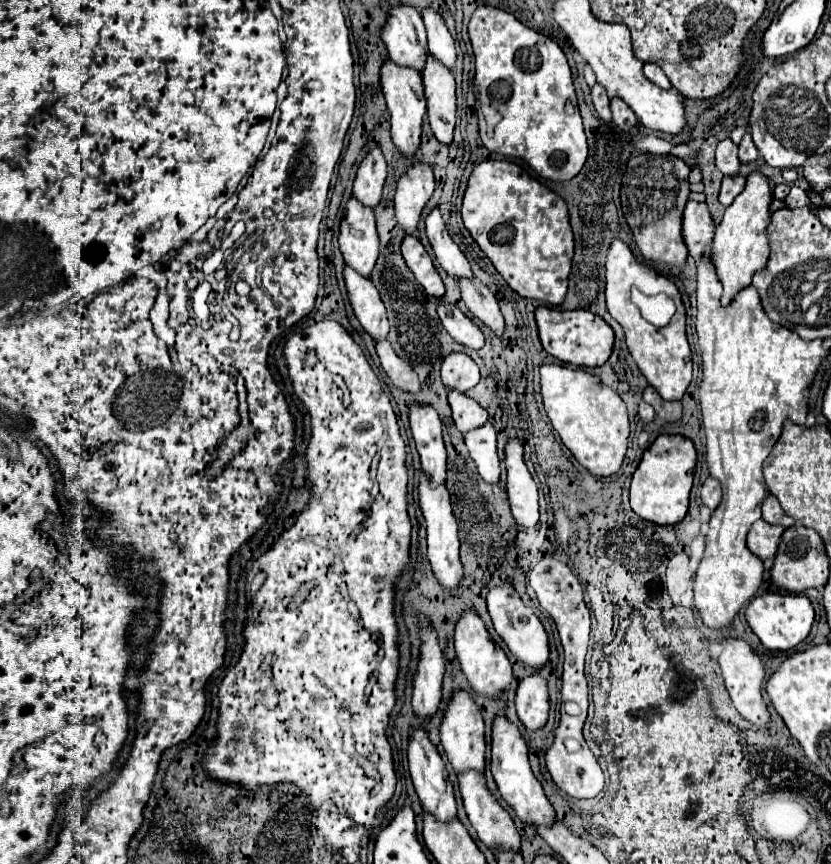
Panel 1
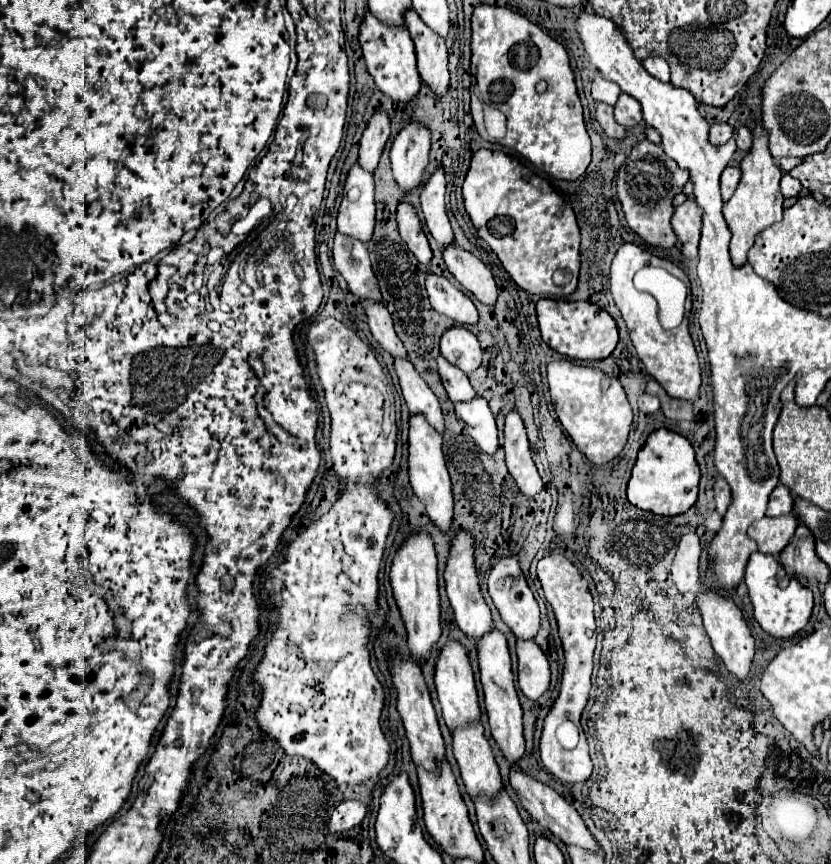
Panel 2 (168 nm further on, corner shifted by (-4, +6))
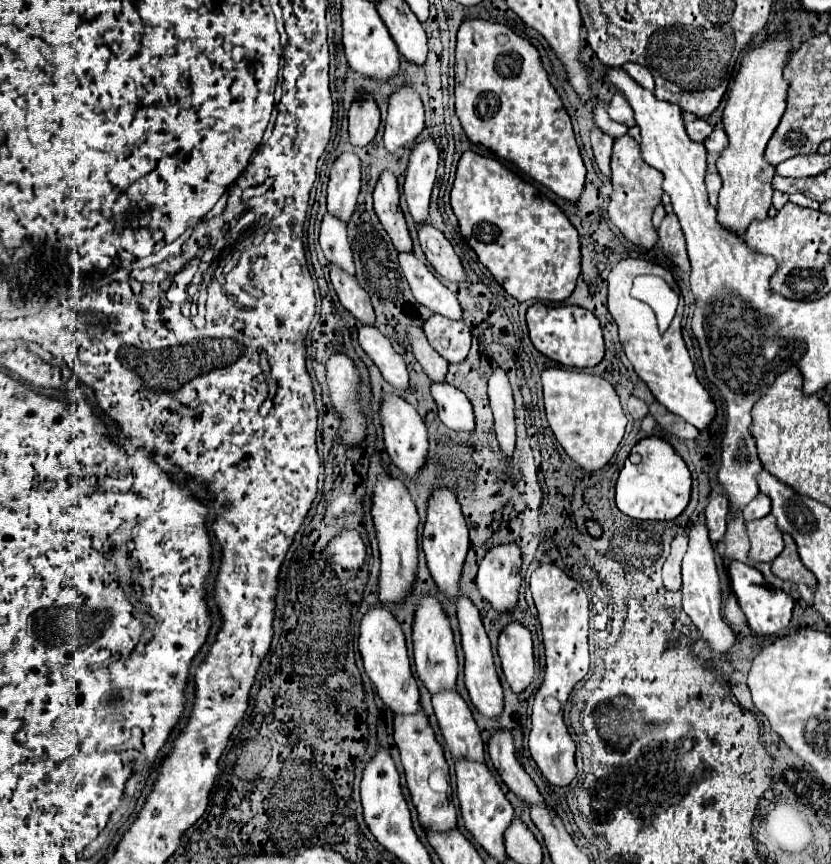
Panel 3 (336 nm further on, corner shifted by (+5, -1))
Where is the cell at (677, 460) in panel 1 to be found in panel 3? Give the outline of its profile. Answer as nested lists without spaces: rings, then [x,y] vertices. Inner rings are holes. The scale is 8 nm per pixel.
[[[645,437],[635,447],[635,453],[641,455],[641,461],[635,465],[629,459],[621,469],[617,479],[617,507],[621,513],[635,519],[653,519],[653,521],[671,521],[679,517],[689,505],[691,495],[691,473],[685,461],[675,453],[675,449],[659,439]]]

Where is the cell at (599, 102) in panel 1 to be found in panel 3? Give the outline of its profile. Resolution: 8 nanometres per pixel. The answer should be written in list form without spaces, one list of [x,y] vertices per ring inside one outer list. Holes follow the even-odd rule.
[[[593,127],[591,129],[591,147],[593,147],[593,155],[595,155],[595,161],[601,169],[601,173],[605,177],[611,177],[611,169],[609,169],[609,161],[611,161],[611,149],[613,149],[613,143],[615,139],[605,135],[599,127]]]

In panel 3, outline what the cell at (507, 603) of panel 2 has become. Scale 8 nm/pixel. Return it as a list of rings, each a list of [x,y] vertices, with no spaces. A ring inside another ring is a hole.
[[[507,543],[507,545],[499,545],[495,549],[491,549],[485,559],[481,561],[481,571],[477,573],[477,589],[481,593],[481,597],[499,613],[507,613],[513,611],[517,607],[519,601],[519,569],[521,569],[521,551],[515,543]]]

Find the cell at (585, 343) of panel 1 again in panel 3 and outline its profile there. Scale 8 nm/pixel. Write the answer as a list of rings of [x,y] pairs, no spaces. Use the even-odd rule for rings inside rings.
[[[535,303],[527,311],[527,327],[535,349],[565,367],[595,367],[605,355],[601,325],[597,317],[583,307],[551,307]]]

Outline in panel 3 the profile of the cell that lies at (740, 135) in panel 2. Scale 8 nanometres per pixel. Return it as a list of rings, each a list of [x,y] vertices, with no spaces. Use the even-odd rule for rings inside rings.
[[[715,129],[707,139],[705,139],[705,147],[707,147],[707,151],[709,151],[709,155],[719,155],[725,147],[727,147],[727,135],[725,135],[725,131],[723,129]]]

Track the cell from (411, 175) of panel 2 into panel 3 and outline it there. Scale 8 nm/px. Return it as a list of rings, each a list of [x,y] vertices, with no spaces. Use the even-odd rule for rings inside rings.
[[[409,87],[395,91],[389,101],[389,115],[383,135],[387,153],[393,155],[403,147],[413,145],[411,141],[417,141],[423,127],[423,103],[419,95]]]

